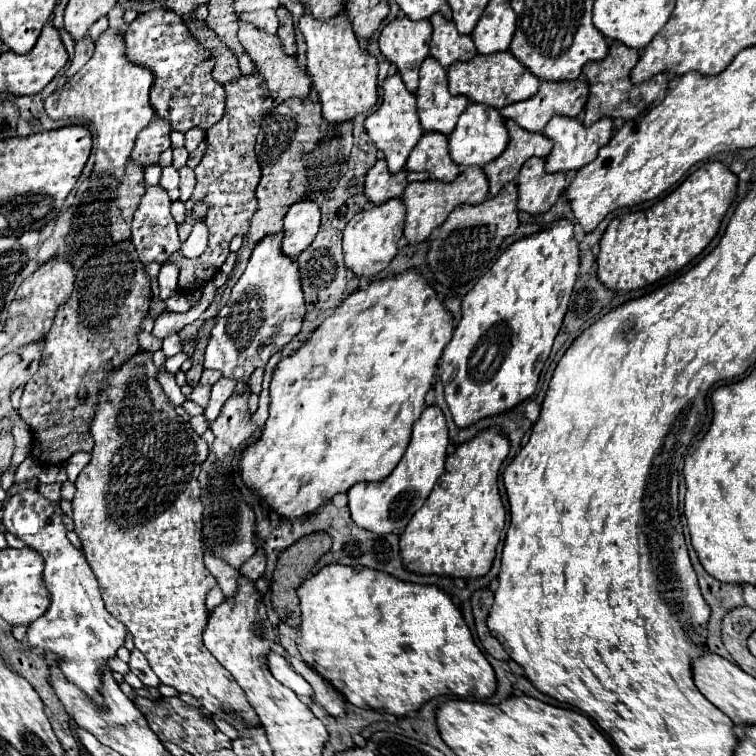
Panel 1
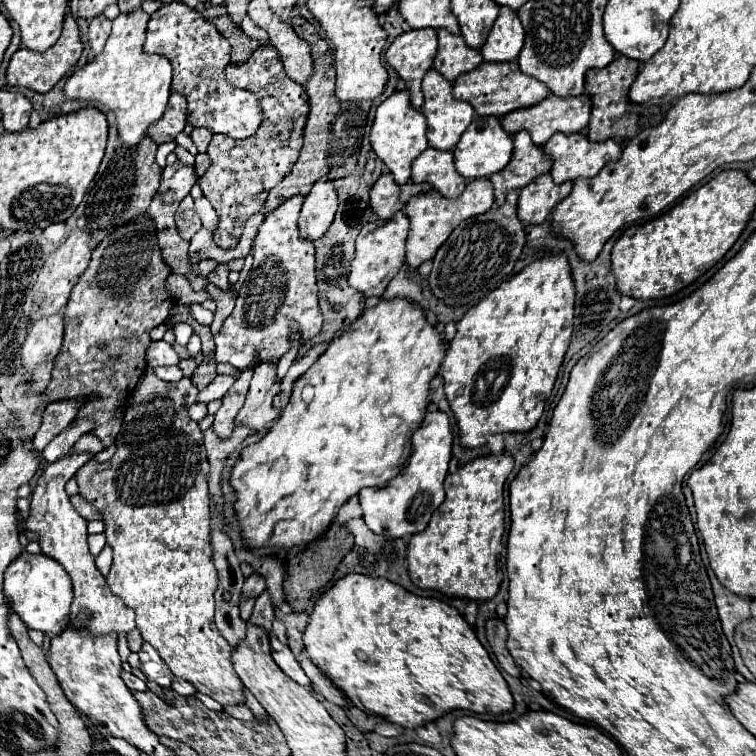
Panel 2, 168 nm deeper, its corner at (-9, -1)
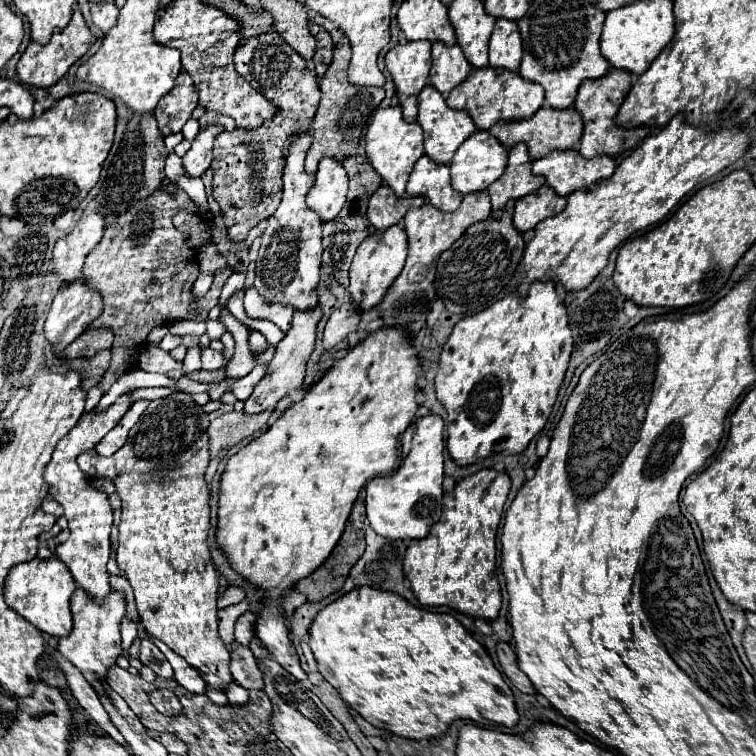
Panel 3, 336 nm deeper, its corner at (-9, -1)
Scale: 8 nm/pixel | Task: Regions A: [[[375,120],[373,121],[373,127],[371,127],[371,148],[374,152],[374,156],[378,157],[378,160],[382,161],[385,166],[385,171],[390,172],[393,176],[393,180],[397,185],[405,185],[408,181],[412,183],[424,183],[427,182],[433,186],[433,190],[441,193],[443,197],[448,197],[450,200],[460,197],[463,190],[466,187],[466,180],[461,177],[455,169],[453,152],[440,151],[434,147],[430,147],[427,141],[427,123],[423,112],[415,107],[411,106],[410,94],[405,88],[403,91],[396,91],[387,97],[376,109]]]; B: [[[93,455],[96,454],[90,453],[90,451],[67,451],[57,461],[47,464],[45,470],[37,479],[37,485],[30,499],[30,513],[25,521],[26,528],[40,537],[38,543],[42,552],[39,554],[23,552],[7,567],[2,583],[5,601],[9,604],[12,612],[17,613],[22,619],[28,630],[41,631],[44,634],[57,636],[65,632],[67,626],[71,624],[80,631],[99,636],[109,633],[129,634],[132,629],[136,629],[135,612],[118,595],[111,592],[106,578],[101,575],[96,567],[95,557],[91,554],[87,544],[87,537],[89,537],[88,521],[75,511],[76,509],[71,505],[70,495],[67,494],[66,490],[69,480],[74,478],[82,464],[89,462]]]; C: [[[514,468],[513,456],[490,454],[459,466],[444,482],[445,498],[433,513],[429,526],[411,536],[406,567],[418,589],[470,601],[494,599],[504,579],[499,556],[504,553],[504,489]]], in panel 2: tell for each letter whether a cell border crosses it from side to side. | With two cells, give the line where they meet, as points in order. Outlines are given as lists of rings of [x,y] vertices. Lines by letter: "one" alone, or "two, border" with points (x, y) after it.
A: two, border (429, 146), (412, 161), (411, 179)
B: two, border (41, 552), (50, 556), (63, 569), (71, 581), (73, 599), (69, 608), (70, 623)
C: one

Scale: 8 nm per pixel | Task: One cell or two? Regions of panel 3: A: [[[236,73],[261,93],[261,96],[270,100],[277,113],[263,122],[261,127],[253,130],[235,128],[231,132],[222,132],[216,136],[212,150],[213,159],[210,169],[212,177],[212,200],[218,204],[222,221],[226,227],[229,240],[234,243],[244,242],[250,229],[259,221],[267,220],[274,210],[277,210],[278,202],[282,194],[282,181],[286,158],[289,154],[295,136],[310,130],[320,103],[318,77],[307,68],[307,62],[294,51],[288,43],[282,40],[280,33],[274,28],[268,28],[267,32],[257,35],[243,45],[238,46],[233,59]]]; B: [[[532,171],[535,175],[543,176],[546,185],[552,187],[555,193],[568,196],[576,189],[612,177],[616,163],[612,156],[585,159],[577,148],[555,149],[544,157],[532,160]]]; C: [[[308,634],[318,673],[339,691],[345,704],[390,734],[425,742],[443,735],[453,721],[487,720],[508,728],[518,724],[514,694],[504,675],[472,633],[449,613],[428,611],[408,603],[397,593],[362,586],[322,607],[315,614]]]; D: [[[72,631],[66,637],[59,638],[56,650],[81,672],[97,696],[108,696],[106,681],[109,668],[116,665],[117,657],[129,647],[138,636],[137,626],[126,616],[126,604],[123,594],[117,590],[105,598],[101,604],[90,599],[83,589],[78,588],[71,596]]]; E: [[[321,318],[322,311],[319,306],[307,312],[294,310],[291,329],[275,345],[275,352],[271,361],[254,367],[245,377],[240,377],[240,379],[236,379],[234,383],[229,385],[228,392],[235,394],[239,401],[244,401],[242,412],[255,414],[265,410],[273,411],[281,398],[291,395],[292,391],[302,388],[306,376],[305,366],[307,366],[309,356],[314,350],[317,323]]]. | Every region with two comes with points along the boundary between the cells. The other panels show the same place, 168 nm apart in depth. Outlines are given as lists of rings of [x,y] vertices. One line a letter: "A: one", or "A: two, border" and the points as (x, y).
A: one
B: one
C: one
D: two, border (125, 615), (119, 624), (121, 646), (124, 649)
E: two, border (267, 364), (264, 375), (254, 385), (244, 402)

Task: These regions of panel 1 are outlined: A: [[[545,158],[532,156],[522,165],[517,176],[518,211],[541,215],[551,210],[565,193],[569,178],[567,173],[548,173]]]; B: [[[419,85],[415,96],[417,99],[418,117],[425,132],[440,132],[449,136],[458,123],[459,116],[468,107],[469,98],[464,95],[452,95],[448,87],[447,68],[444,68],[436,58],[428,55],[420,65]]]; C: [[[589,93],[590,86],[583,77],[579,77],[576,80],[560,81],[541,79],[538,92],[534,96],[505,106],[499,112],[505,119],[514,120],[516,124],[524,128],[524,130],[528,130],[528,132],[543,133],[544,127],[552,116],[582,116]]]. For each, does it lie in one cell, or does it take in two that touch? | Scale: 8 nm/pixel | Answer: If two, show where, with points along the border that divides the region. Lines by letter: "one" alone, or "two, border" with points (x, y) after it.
A: one
B: one
C: one

